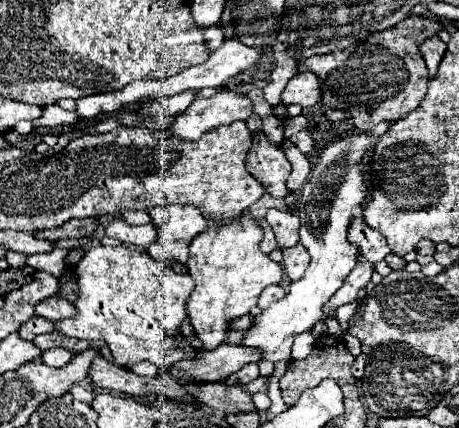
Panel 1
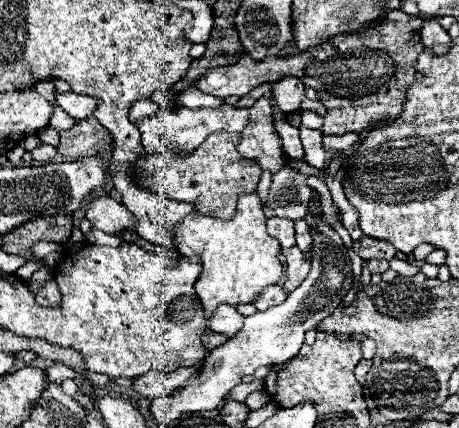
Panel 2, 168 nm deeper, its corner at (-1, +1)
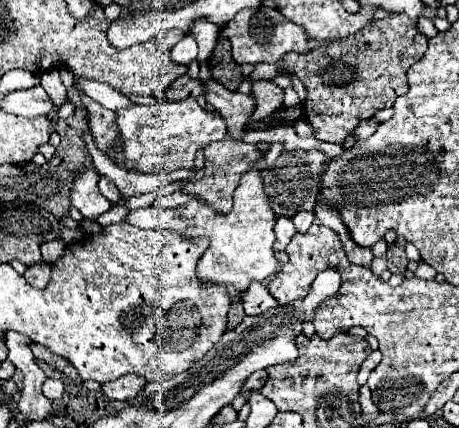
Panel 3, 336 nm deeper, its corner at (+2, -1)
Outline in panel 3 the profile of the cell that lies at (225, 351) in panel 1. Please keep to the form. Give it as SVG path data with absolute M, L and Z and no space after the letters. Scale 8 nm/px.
M128 374L118 380L102 384L102 392L110 400L128 400L128 398L134 398L144 386L146 386L144 378L140 378L138 374Z

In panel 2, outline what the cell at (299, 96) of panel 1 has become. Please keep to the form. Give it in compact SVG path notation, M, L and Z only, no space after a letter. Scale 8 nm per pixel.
M283 76L279 78L273 88L273 98L275 98L275 104L281 112L289 114L289 112L295 112L299 106L301 106L301 98L303 98L303 84L299 78L295 76Z

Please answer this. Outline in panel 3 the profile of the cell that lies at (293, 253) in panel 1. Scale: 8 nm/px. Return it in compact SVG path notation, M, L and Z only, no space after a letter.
M300 212L300 214L296 214L296 216L292 218L292 222L294 222L294 226L296 226L296 232L304 234L304 232L308 232L308 228L312 226L314 214L312 214L312 212Z

